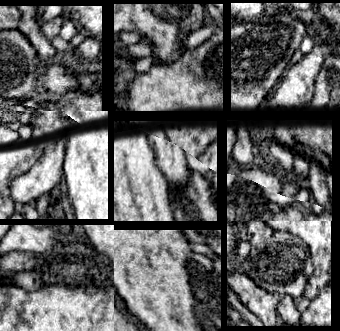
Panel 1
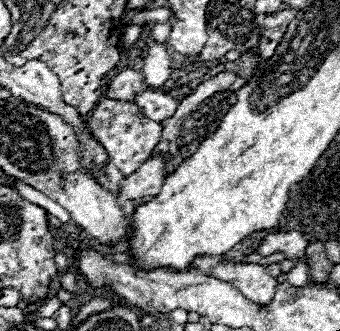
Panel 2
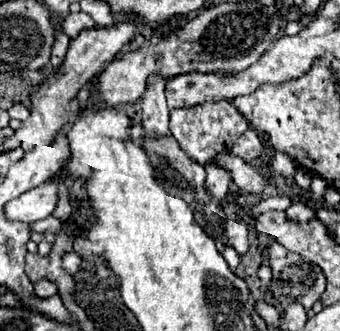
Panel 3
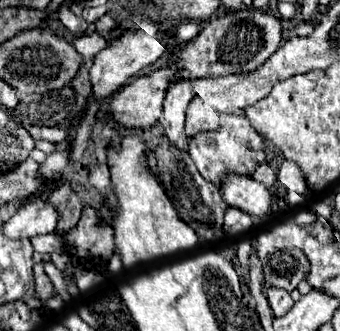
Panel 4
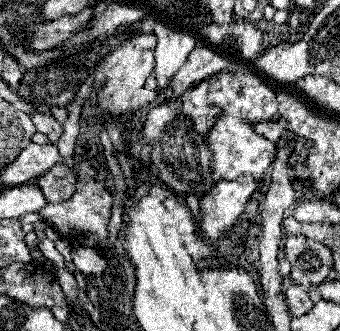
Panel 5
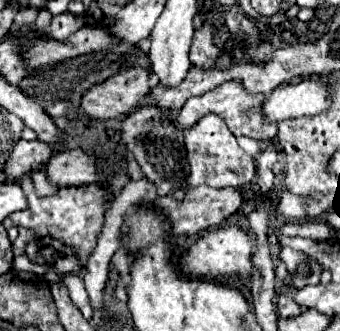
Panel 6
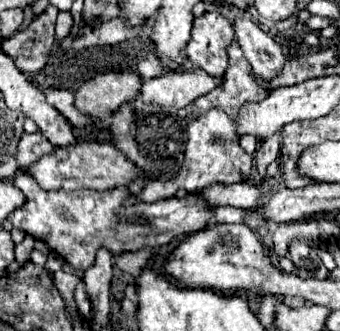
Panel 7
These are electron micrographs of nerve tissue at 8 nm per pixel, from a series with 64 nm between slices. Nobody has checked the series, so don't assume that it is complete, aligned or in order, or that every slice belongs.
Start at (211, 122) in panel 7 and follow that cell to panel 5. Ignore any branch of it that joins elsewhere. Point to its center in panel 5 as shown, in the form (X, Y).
(237, 152)

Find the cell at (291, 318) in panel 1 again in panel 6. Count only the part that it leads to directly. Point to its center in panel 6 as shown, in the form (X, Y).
(286, 307)

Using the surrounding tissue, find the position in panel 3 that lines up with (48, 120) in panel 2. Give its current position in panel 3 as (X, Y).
(248, 64)

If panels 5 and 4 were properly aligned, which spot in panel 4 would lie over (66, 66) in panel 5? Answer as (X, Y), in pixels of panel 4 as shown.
(69, 92)

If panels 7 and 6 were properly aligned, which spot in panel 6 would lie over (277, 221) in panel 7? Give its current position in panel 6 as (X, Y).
(280, 225)

